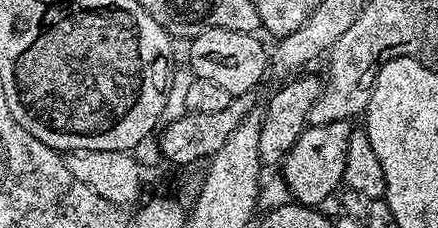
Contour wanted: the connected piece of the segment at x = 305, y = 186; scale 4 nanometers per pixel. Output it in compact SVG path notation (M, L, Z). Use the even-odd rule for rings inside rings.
M348 120L327 122L323 126L309 124L291 146L280 165L280 175L289 187L289 195L296 203L321 206L321 203L338 187L342 187L347 166L347 146L351 142L354 125Z

